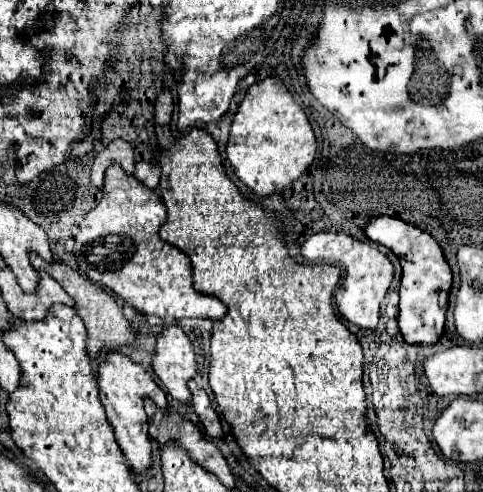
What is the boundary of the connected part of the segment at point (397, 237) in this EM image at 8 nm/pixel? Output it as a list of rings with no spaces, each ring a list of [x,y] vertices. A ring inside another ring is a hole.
[[[374,216],[364,226],[368,238],[388,246],[402,264],[398,328],[408,344],[436,344],[444,332],[444,314],[448,306],[448,292],[452,286],[452,272],[438,242],[420,228],[392,216]]]

